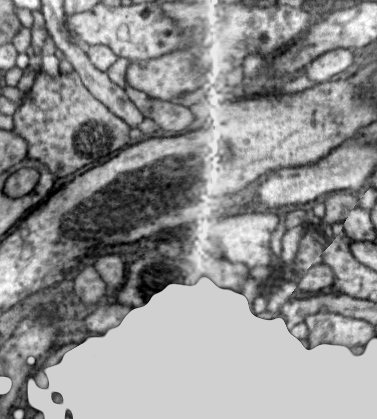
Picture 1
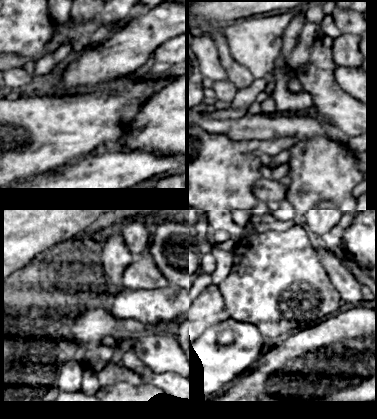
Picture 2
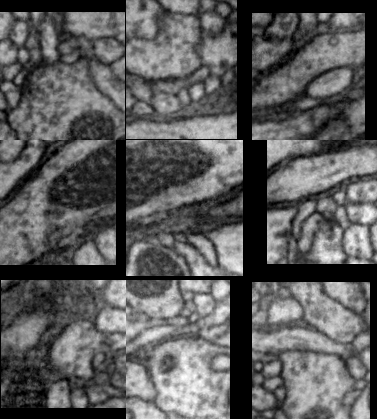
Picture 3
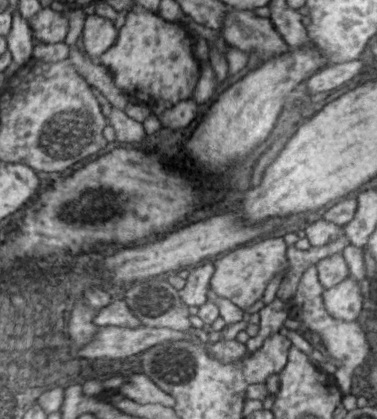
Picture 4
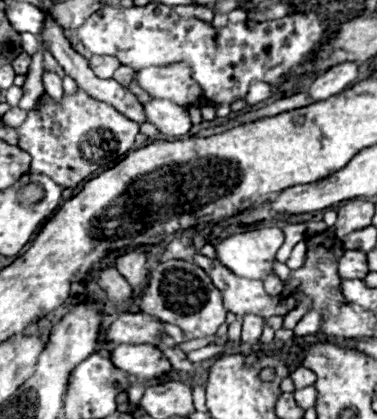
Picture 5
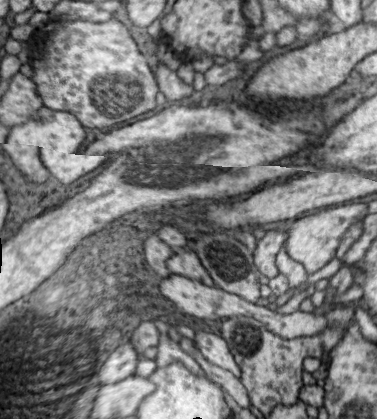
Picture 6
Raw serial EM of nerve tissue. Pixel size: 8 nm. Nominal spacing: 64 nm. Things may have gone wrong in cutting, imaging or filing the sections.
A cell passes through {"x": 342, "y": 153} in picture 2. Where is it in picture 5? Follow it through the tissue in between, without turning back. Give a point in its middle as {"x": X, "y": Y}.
{"x": 345, "y": 384}

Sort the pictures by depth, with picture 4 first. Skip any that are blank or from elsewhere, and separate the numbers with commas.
4, 6, 2, 3, 1, 5

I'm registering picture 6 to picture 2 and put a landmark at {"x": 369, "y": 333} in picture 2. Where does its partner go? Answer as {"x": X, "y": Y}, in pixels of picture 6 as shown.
{"x": 190, "y": 126}

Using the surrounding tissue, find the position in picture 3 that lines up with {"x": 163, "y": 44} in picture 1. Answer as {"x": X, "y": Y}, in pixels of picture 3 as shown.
{"x": 160, "y": 29}

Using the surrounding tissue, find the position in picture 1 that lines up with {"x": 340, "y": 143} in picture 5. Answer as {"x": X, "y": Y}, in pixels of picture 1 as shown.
{"x": 323, "y": 133}

